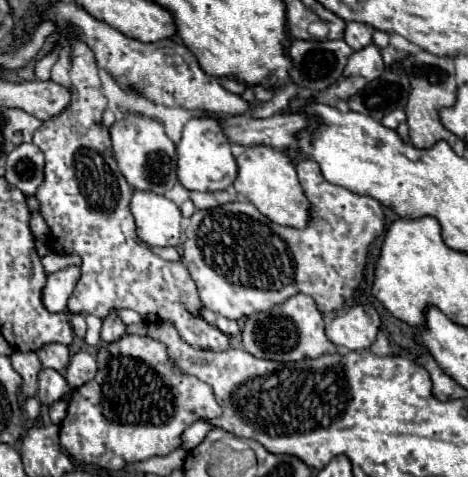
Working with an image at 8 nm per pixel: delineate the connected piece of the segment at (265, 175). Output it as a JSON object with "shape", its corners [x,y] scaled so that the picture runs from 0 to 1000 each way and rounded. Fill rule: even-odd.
{"shape":[[[545,306],[545,310],[524,310],[502,335],[511,348],[511,365],[498,382],[498,394],[511,407],[519,407],[558,449],[566,449],[588,470],[622,474],[622,478],[656,474],[665,457],[660,428],[635,377],[630,344],[613,323],[592,319],[575,306]]]}

